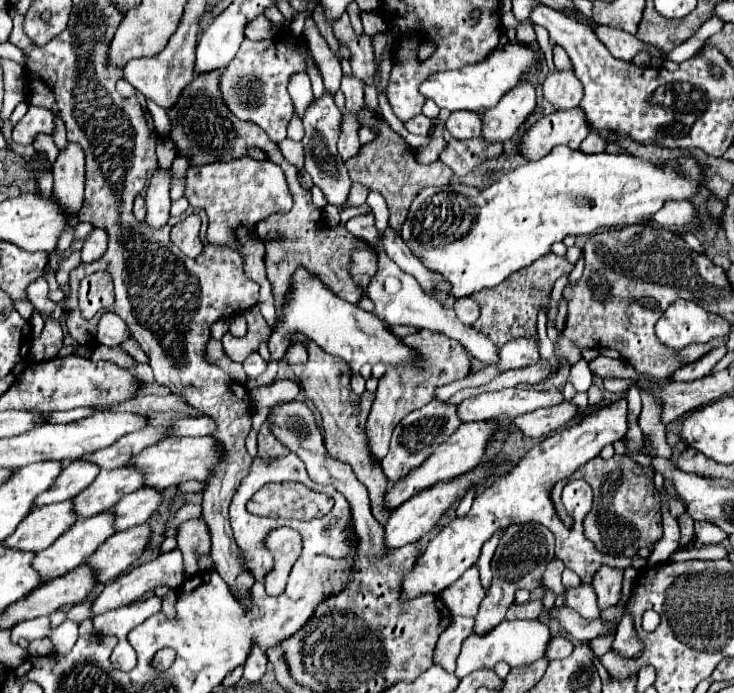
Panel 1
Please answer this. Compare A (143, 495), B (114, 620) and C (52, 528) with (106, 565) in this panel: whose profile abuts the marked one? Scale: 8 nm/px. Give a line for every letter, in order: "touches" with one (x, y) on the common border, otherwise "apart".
A: touches (132, 525)
B: apart
C: apart

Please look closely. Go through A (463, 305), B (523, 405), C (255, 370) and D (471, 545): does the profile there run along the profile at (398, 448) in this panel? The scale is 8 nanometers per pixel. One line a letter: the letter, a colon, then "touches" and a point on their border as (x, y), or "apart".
A: apart
B: touches (458, 415)
C: apart
D: apart

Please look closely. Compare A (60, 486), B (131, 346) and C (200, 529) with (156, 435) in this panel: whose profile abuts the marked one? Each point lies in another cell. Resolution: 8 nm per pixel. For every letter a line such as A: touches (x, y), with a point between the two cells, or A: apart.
A: touches (92, 461)
B: apart
C: apart

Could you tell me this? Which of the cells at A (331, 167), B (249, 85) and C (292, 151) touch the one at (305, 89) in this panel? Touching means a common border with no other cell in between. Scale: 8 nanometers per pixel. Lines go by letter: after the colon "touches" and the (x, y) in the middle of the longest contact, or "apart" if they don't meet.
A: touches (305, 109)
B: touches (287, 88)
C: apart

